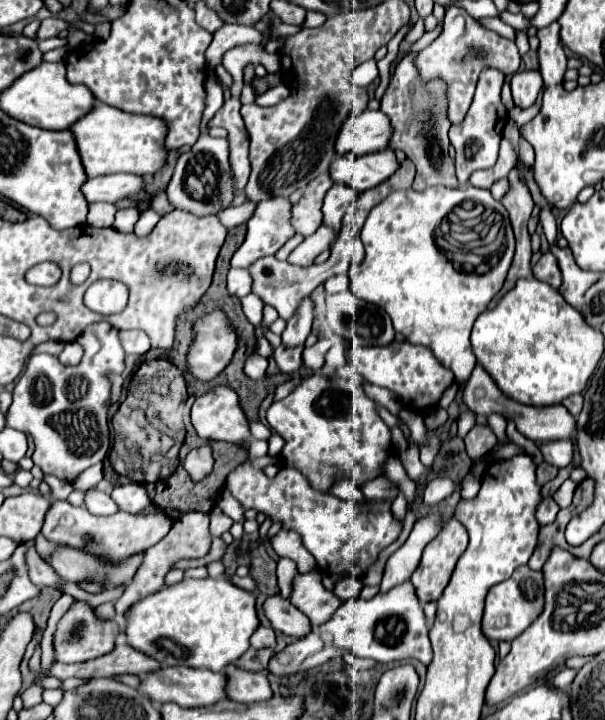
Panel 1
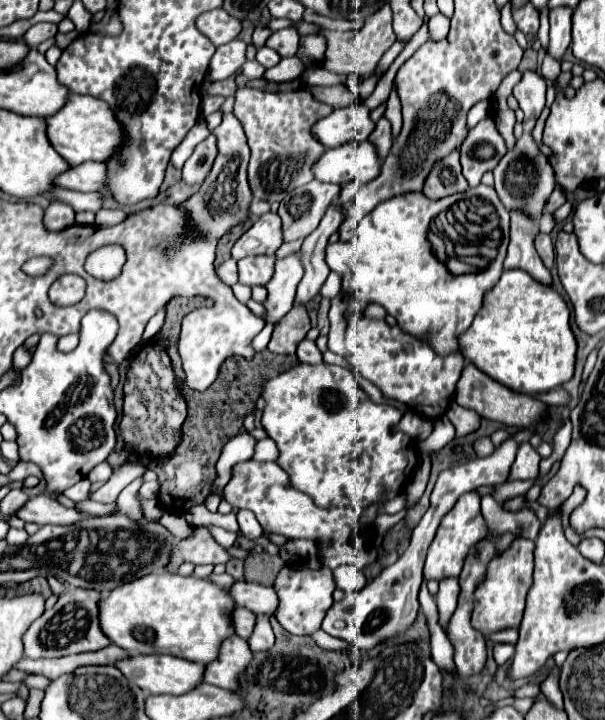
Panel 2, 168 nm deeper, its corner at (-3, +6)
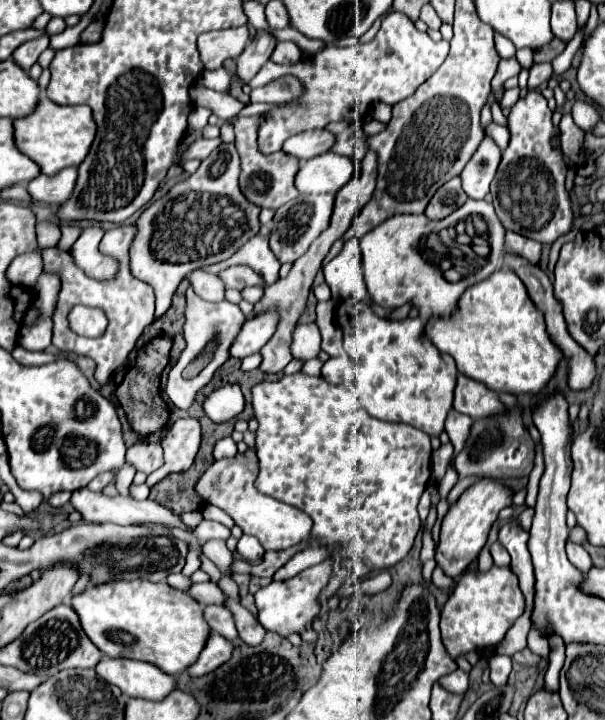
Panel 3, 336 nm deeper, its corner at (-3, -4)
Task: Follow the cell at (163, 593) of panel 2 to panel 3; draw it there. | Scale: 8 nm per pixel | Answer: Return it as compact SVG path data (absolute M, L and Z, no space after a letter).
M142 579L132 583L106 583L104 587L92 587L72 597L70 605L76 607L76 613L80 615L80 623L86 635L104 655L148 661L170 675L180 675L190 665L194 665L200 657L200 651L204 649L204 643L212 635L212 627L204 621L204 605L192 599L188 593L170 587L168 583L152 583Z

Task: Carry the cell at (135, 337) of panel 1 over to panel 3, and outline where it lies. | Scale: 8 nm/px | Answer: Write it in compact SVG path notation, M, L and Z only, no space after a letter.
M222 143L214 149L212 155L208 155L196 175L190 175L186 181L172 187L168 195L148 205L140 219L136 221L138 235L132 243L130 251L130 267L132 275L138 279L150 283L156 291L156 319L162 319L162 315L170 309L172 297L178 289L178 285L190 277L192 271L200 267L208 267L214 263L220 263L228 259L232 253L236 253L246 241L250 241L258 233L258 215L260 207L250 203L238 185L240 175L240 155L236 151L234 143Z

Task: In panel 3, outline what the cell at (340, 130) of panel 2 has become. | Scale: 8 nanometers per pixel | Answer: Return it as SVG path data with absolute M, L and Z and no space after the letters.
M314 129L314 131L302 131L298 135L292 135L284 143L284 151L290 155L300 157L300 161L318 157L322 153L328 153L334 145L336 137L328 129Z

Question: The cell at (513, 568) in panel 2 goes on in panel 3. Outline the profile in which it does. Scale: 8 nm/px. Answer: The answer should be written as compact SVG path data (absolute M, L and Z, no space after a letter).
M492 567L488 573L476 573L476 575L464 573L442 609L440 629L442 629L442 641L446 643L446 651L452 657L458 657L458 653L482 651L484 647L500 643L506 631L510 629L510 625L524 613L524 609L526 609L526 601L518 587L518 577L512 573L510 567Z

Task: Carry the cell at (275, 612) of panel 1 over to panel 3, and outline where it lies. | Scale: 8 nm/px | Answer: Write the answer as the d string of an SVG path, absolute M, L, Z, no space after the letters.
M208 581L208 583L194 583L188 593L196 601L200 601L202 605L224 605L224 601L228 599L228 595L212 581Z

